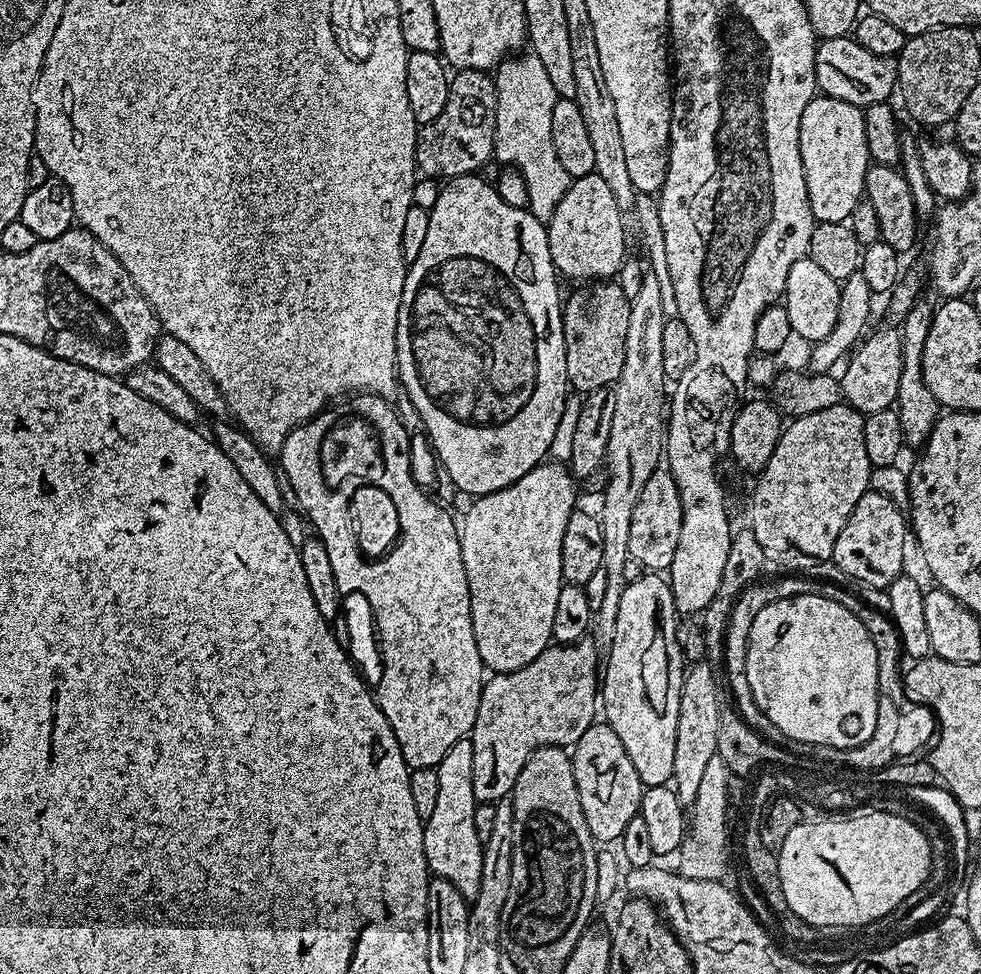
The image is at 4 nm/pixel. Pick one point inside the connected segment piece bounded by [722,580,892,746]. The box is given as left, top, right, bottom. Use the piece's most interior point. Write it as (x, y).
(752, 600)

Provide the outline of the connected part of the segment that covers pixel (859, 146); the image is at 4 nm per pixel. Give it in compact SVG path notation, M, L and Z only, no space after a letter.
M823 94L813 96L806 110L802 110L800 153L813 221L845 223L866 196L864 183L870 157L864 109Z

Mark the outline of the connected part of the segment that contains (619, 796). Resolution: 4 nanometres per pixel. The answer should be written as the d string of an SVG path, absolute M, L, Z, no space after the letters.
M593 722L578 738L571 749L574 782L578 782L578 798L582 802L582 814L586 814L586 826L590 830L593 841L601 845L619 841L626 830L626 822L634 818L640 811L642 785L638 778L638 770L634 770L634 762L630 762L630 754L626 754L626 746L622 746L622 738L614 734L614 730L606 722Z

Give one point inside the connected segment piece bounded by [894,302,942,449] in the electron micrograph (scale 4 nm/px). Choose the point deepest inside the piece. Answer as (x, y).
(918, 409)

